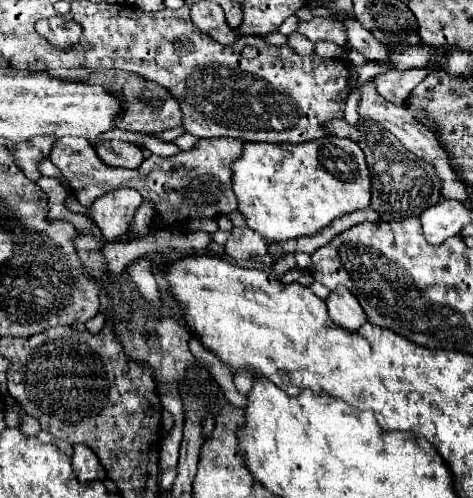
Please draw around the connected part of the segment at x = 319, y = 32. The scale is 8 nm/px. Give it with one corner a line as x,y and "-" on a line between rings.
314,17
312,21
300,21
298,31
308,37
312,43
326,39
334,41
340,47
348,45
348,35
346,35
346,25
342,19
332,19
332,17

